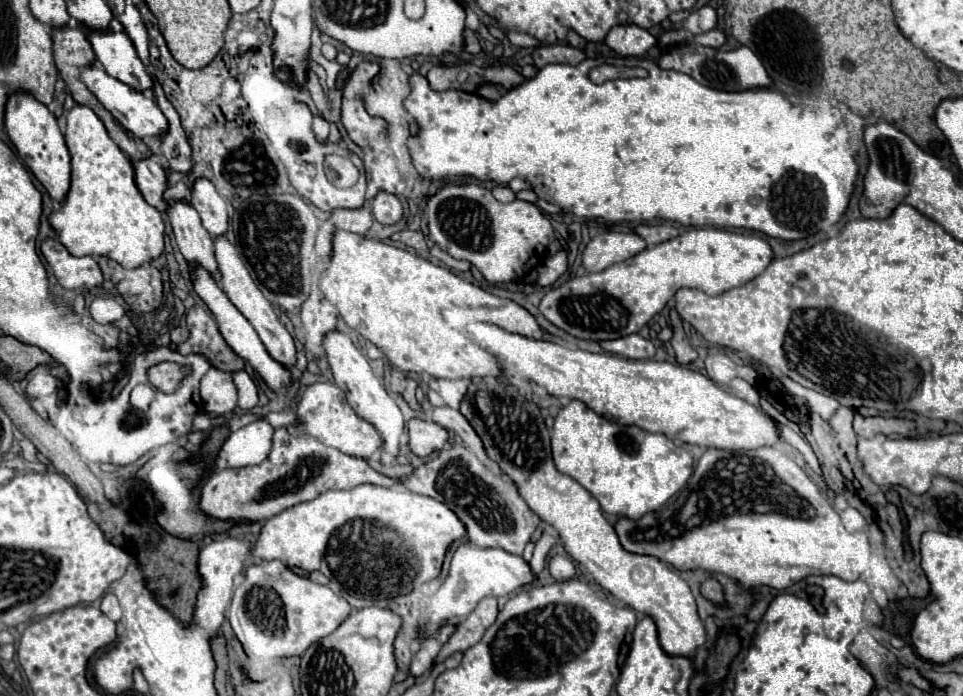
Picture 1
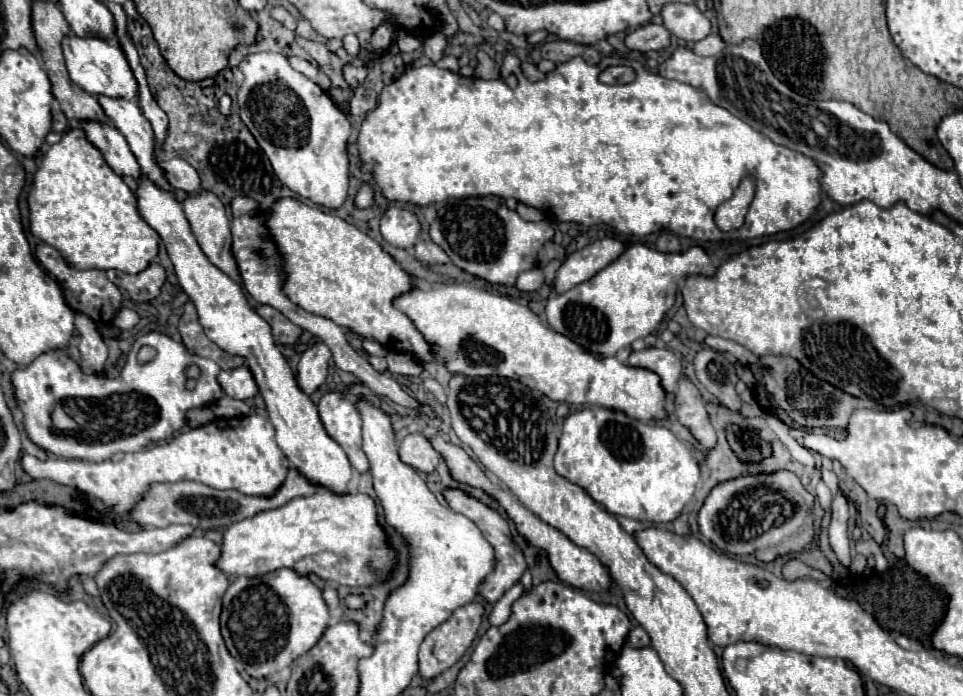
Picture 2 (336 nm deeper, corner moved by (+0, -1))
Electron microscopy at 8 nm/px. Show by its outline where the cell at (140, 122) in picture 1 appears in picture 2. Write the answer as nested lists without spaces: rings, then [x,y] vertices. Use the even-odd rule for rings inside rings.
[[[68,35],[62,41],[62,49],[64,49],[66,69],[68,69],[70,79],[86,93],[106,95],[112,99],[128,99],[128,101],[138,99],[138,81],[126,61],[124,53],[118,47],[114,47],[108,41],[102,41],[98,37],[82,39],[76,35]]]

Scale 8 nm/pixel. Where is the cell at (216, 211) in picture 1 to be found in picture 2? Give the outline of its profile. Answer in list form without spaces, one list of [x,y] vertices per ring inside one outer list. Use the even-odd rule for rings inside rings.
[[[176,157],[176,159],[170,159],[170,161],[162,161],[160,165],[162,165],[162,169],[166,173],[166,179],[168,179],[168,183],[172,187],[182,189],[192,197],[200,193],[202,181],[200,181],[198,171],[190,163]]]

